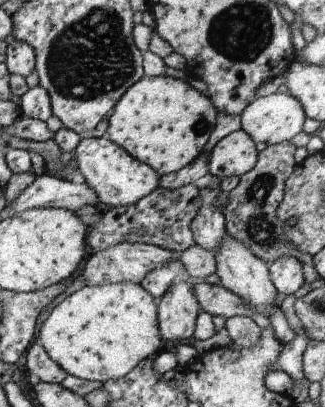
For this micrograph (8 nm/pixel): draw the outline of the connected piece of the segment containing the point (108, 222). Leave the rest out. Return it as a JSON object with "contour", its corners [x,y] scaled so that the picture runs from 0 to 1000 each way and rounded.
{"contour":[[[618,381],[591,398],[535,423],[495,435],[489,459],[425,496],[342,511],[317,511],[314,541],[289,553],[268,575],[268,604],[277,617],[326,614],[351,600],[455,597],[520,614],[538,624],[600,600],[588,545],[615,516],[612,469],[594,452],[643,423],[643,383]]]}

